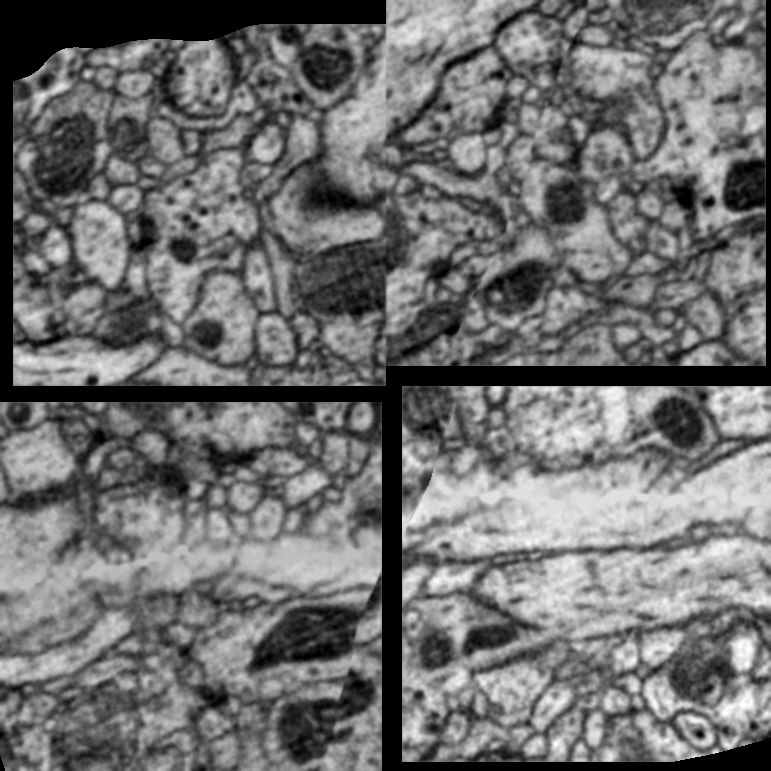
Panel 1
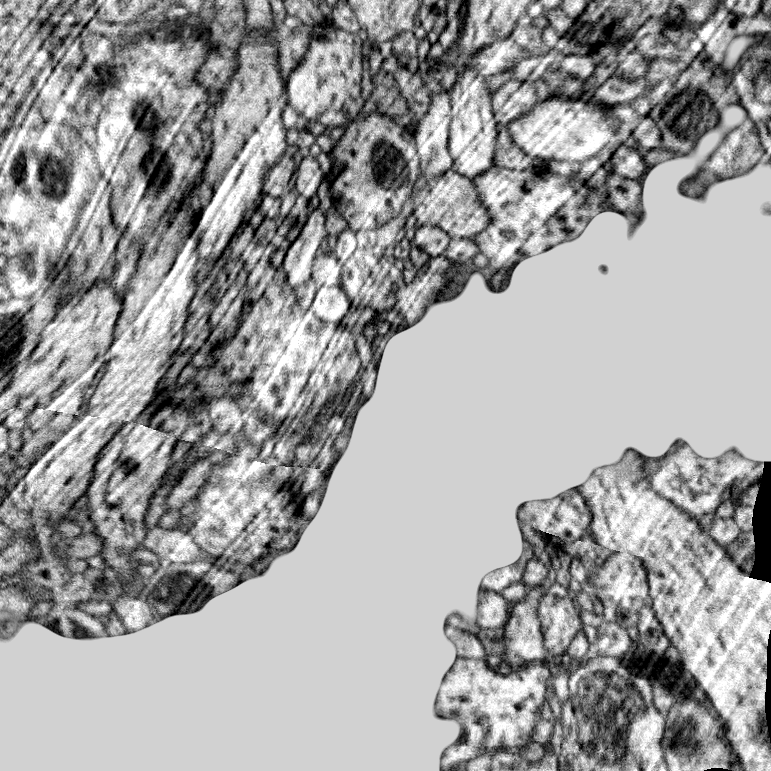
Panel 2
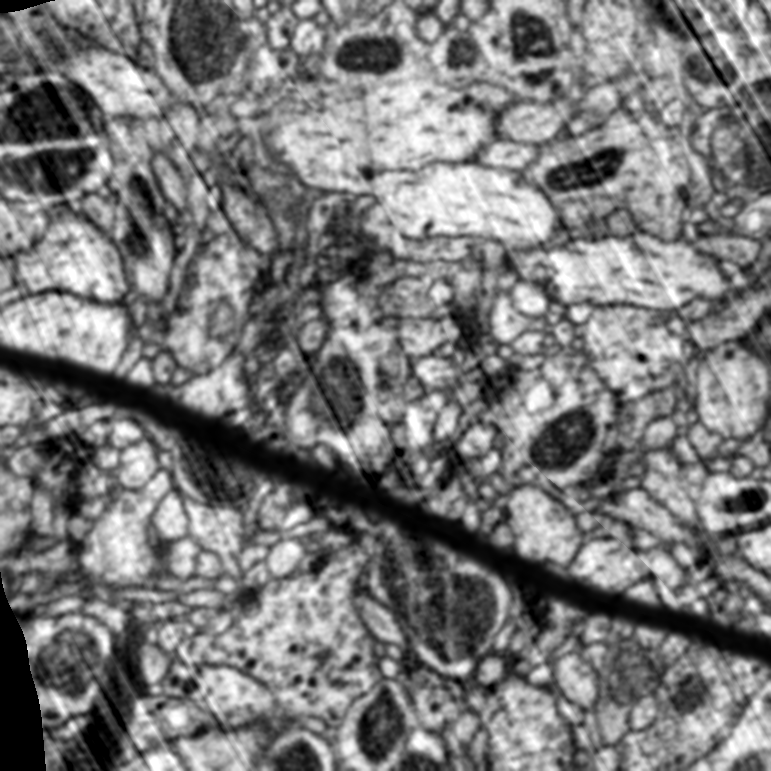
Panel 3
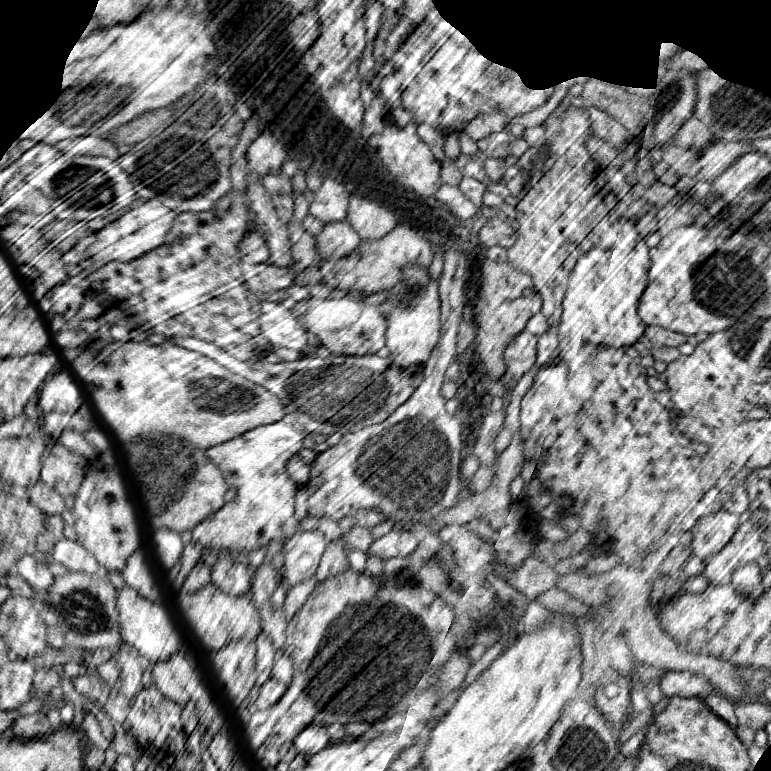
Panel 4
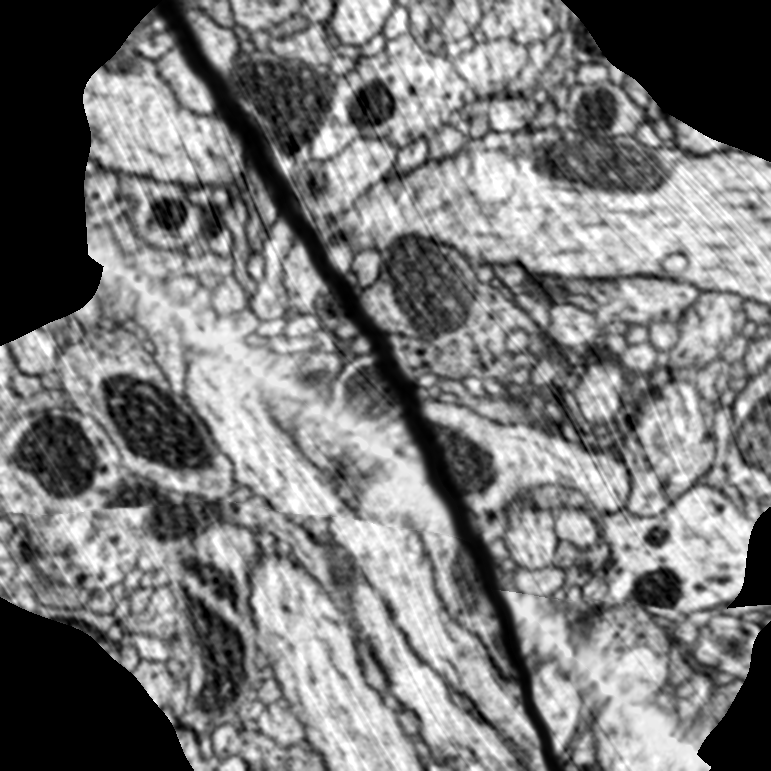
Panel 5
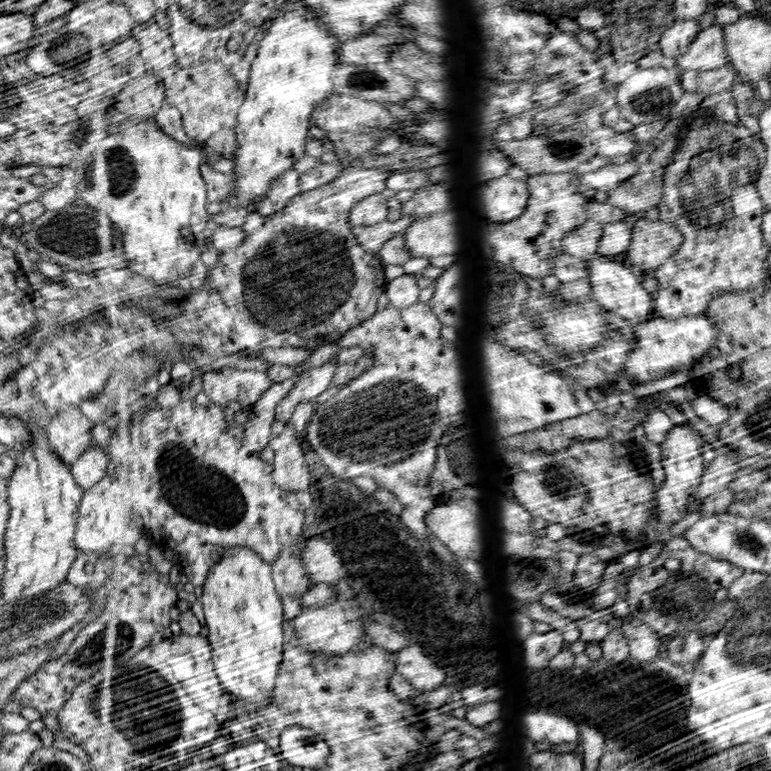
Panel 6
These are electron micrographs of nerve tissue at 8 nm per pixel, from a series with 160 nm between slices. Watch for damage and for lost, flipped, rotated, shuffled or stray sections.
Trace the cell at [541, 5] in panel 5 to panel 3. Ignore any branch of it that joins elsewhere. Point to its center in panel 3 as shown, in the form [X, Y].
[525, 738]

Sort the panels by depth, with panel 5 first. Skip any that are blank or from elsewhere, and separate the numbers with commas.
5, 1, 2, 3, 4, 6

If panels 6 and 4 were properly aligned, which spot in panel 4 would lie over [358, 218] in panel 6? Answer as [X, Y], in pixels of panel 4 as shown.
[279, 696]

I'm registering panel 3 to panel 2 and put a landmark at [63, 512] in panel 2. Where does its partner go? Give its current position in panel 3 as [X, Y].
[217, 151]

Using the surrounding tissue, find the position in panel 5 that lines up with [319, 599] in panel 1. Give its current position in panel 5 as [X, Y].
[173, 403]

